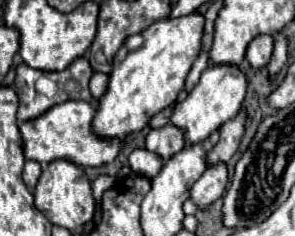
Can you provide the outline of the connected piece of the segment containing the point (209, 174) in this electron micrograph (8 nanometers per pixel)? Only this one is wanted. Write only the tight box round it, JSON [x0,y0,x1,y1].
[190,165,228,209]

